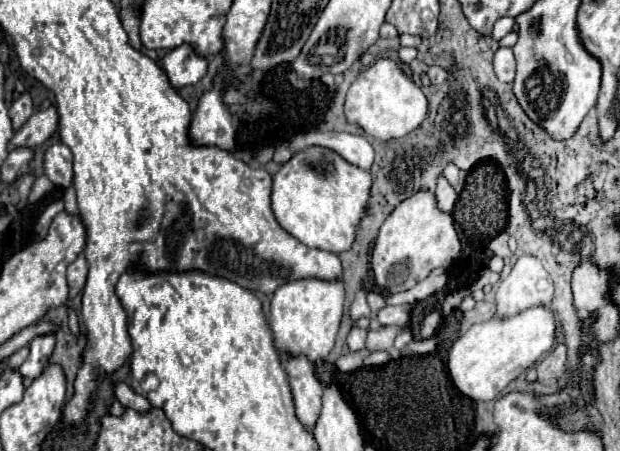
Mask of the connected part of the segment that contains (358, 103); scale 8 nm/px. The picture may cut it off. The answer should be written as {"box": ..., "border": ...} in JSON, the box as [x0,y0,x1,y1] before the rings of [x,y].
{"box":[345,59,427,141],"border":[[[377,59],[367,67],[347,91],[345,117],[349,123],[359,125],[367,135],[389,141],[401,139],[415,131],[427,115],[427,99],[423,91],[399,69],[391,59]]]}

